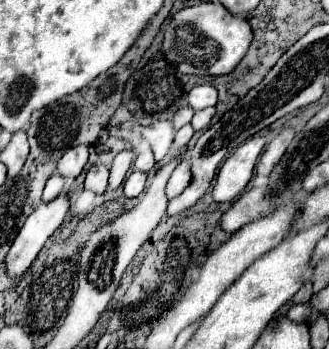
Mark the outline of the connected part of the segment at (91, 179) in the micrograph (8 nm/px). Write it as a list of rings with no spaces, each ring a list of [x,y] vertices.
[[[94,165],[88,169],[88,175],[86,175],[86,181],[84,181],[84,187],[94,191],[94,193],[104,193],[106,187],[108,187],[108,167],[104,165]]]

